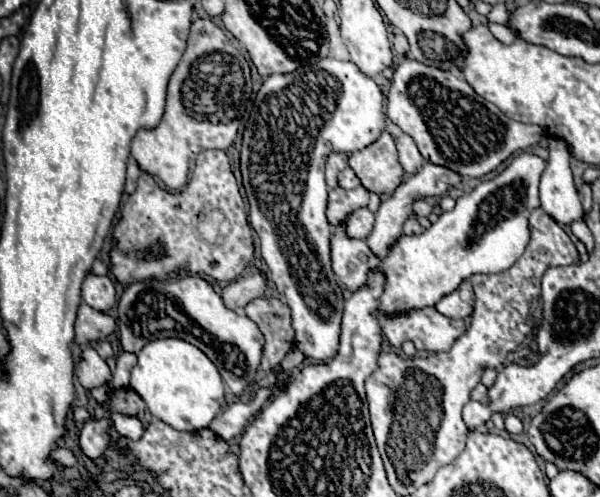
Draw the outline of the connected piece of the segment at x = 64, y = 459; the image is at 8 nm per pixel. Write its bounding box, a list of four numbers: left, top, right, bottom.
[50,447,76,467]

